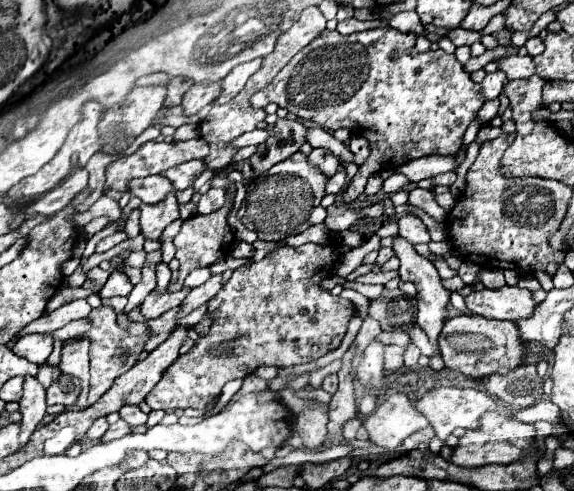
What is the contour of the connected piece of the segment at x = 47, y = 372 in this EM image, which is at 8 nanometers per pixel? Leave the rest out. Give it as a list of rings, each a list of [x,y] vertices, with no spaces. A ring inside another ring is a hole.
[[[43,364],[43,366],[41,366],[41,370],[39,370],[37,380],[43,384],[43,388],[49,388],[49,384],[51,384],[59,374],[61,374],[61,372],[59,372],[59,368],[51,368],[51,366]]]

